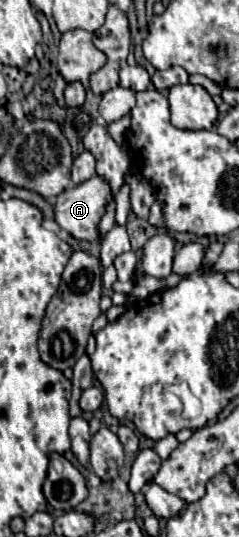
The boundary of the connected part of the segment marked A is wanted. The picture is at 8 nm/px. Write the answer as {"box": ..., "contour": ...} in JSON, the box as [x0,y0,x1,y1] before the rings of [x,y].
{"box":[54,175,112,243],"contour":[[[94,175],[60,193],[54,203],[56,223],[72,237],[92,243],[96,241],[96,225],[100,223],[108,201],[112,201],[108,183],[104,177]]]}

